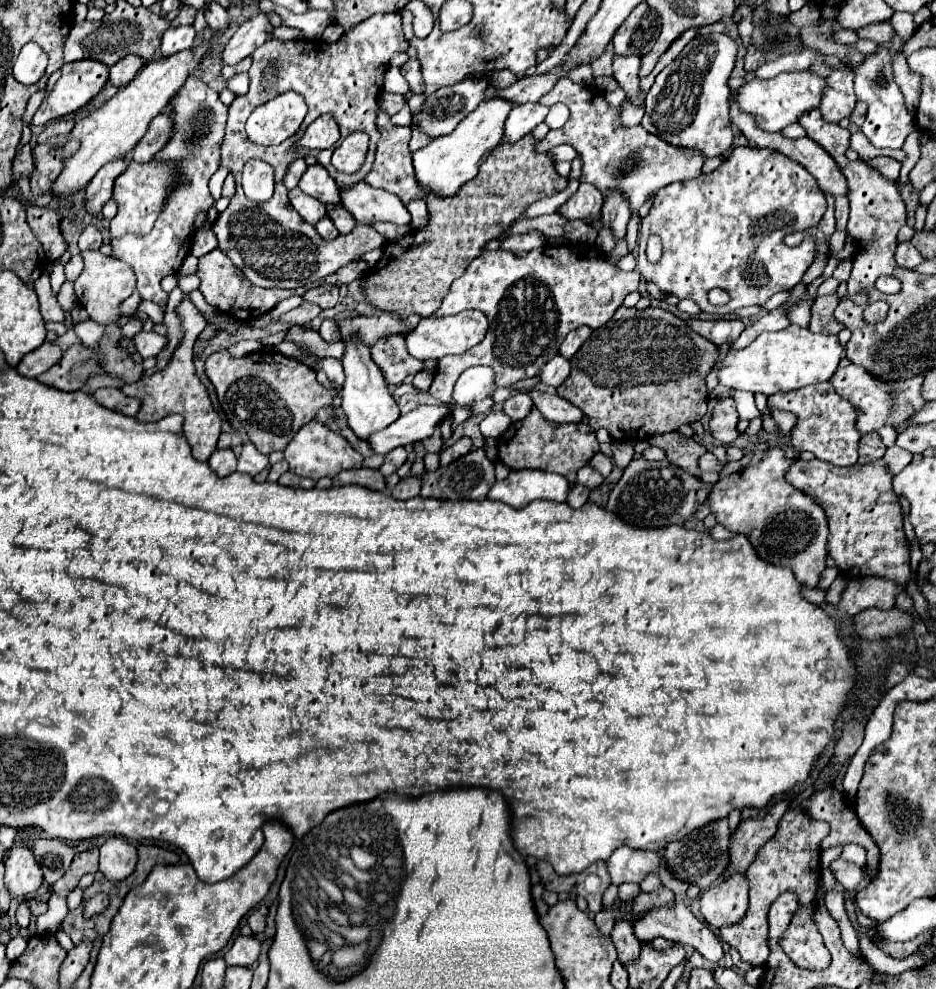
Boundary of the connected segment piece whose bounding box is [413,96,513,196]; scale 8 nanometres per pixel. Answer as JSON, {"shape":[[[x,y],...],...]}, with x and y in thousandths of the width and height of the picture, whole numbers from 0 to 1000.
{"shape":[[[518,99],[499,119],[495,119],[495,123],[490,123],[490,127],[482,135],[465,140],[458,148],[441,154],[446,182],[452,188],[456,188],[458,194],[484,198],[490,192],[490,188],[510,178],[510,172],[520,160],[520,156],[525,156],[525,152],[537,142],[537,127],[546,111],[546,103],[537,99]]]}

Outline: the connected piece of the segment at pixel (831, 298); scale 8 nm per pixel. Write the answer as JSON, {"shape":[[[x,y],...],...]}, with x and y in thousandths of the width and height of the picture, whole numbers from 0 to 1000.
{"shape":[[[886,297],[886,299],[873,299],[871,307],[869,307],[869,322],[866,322],[866,334],[869,336],[881,336],[881,338],[896,338],[903,330],[899,326],[892,326],[892,309],[894,309],[896,301],[894,297]]]}

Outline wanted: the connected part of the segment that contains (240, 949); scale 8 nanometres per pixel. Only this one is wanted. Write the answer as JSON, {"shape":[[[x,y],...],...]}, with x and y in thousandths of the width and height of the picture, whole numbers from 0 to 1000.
{"shape":[[[253,946],[245,963],[238,967],[245,977],[268,977],[279,963],[279,954],[272,946]]]}

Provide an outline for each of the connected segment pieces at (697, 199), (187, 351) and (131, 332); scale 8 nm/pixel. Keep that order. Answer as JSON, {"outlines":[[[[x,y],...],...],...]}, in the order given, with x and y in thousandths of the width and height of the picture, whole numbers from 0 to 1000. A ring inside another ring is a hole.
{"outlines":[[[[785,148],[762,174],[751,174],[747,180],[738,180],[734,184],[719,184],[700,196],[693,216],[685,222],[681,243],[681,273],[689,285],[698,285],[706,295],[721,297],[723,301],[743,303],[745,309],[755,317],[772,320],[796,309],[815,309],[826,297],[854,287],[871,261],[871,245],[866,241],[860,241],[851,251],[839,249],[837,241],[845,235],[858,235],[866,229],[873,229],[881,212],[881,196],[856,166],[824,150]],[[698,237],[702,237],[708,247],[708,259],[702,267],[696,267],[689,259],[691,243]],[[764,289],[779,293],[781,305],[777,309],[760,309],[755,305],[755,295]]],[[[189,275],[191,279],[191,291],[196,293],[196,305],[187,311],[189,315],[189,322],[193,324],[193,332],[196,332],[196,342],[191,346],[191,350],[187,352],[178,372],[174,374],[168,374],[163,376],[161,380],[155,380],[151,382],[149,386],[142,386],[142,388],[134,388],[129,392],[131,398],[138,398],[140,402],[149,402],[151,404],[151,415],[146,419],[149,427],[166,427],[166,425],[172,425],[176,423],[178,419],[193,419],[198,423],[196,427],[196,439],[204,451],[204,457],[206,457],[206,463],[213,465],[213,467],[219,467],[228,455],[230,455],[230,449],[232,449],[232,443],[236,439],[236,423],[232,421],[232,417],[228,415],[225,411],[225,404],[219,396],[219,390],[213,386],[213,382],[208,380],[208,372],[206,372],[206,348],[210,344],[210,340],[217,336],[221,324],[217,322],[217,317],[206,309],[206,305],[200,301],[200,297],[204,293],[210,291],[213,287],[213,281],[208,277],[193,277]]],[[[141,321],[139,325],[129,333],[132,342],[141,343],[146,336],[152,335],[152,329],[153,324]]]]}

